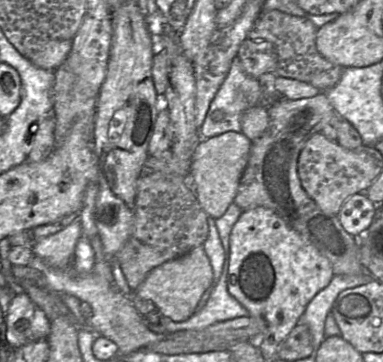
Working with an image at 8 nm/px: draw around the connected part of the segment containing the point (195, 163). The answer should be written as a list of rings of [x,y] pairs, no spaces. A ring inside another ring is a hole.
[[[228,131],[208,139],[201,139],[192,157],[189,181],[192,183],[197,199],[207,213],[219,219],[234,202],[240,179],[250,157],[252,140],[242,131]]]

